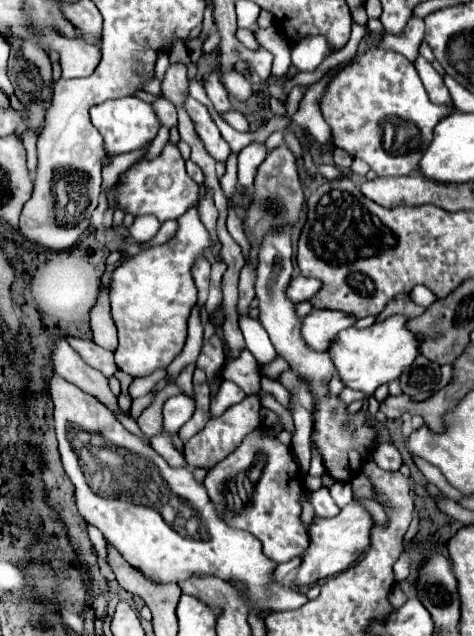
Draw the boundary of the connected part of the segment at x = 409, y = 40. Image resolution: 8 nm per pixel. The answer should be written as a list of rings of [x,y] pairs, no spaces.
[[[412,17],[404,29],[402,35],[384,35],[382,47],[392,49],[396,53],[402,53],[406,59],[414,61],[418,57],[418,47],[424,39],[424,19],[422,17]]]

